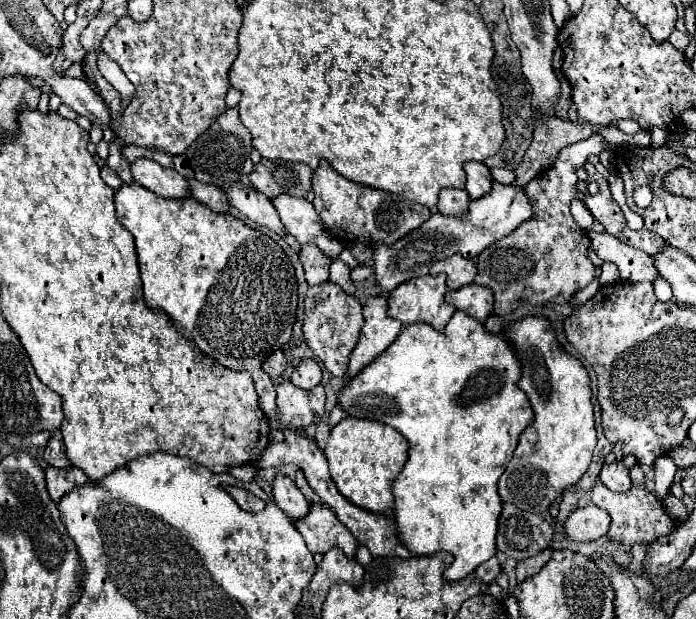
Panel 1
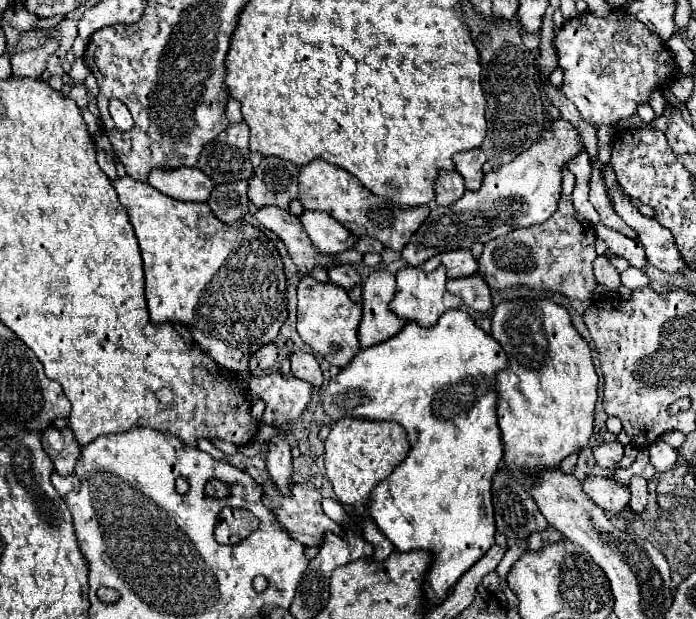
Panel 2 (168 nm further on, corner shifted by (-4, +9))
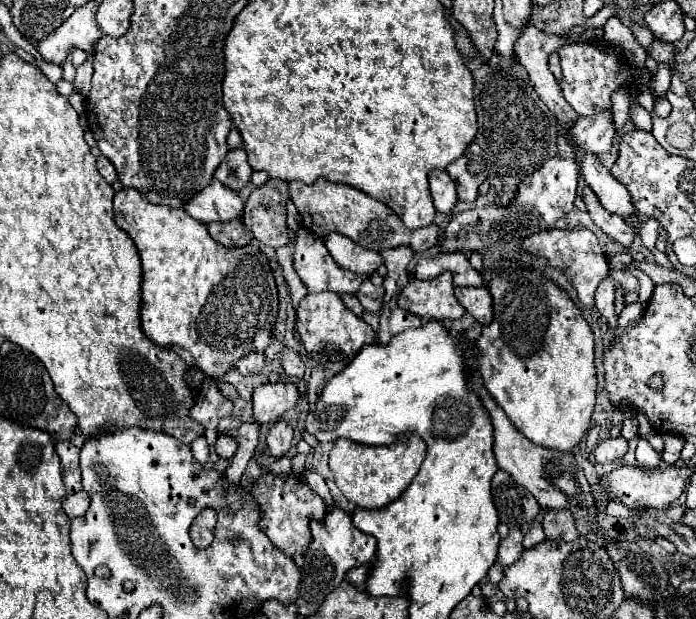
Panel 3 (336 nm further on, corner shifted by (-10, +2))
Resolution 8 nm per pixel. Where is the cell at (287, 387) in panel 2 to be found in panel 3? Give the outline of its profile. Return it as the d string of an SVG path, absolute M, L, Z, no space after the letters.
M292 381L264 383L252 393L252 409L256 423L274 423L282 419L284 411L292 409L300 399L300 393Z

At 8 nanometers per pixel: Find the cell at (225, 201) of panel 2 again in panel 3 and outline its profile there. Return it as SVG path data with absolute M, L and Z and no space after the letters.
M230 221L230 223L210 223L208 225L208 233L212 235L212 239L228 249L236 249L236 247L246 247L252 239L250 233L244 231L242 221Z

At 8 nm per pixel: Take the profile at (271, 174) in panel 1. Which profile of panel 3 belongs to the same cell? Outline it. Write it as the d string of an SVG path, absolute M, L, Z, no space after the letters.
M270 179L258 187L244 209L244 227L252 231L254 239L268 247L288 245L286 235L286 201L290 199L288 183Z

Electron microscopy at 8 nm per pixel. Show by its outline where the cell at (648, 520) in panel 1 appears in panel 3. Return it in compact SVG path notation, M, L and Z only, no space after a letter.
M640 437L636 447L636 461L642 469L656 469L660 463L660 455L646 439Z

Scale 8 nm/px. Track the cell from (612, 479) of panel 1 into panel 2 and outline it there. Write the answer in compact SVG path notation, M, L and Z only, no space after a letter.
M616 440L616 442L602 442L594 448L594 458L602 468L614 470L618 468L620 460L624 456L624 446Z

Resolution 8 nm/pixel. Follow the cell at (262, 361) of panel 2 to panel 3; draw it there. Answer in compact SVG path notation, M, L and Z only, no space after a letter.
M250 353L236 361L236 369L242 375L256 375L264 367L264 353Z

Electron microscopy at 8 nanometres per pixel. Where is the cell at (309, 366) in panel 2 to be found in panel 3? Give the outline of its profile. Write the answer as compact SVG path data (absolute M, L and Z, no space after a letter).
M284 347L282 349L282 359L280 359L282 367L284 367L284 373L290 377L290 379L302 379L304 377L304 361L302 357L290 349L290 347Z

